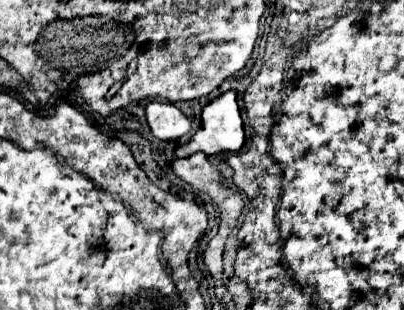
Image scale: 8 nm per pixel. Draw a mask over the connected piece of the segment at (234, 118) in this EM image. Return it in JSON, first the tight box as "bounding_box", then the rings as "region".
{"bounding_box":[175,90,245,156],"region":[[[229,90],[211,100],[201,112],[201,126],[187,144],[181,144],[175,154],[191,156],[205,152],[207,156],[219,152],[237,152],[245,142],[243,122],[237,106],[235,90]]]}

